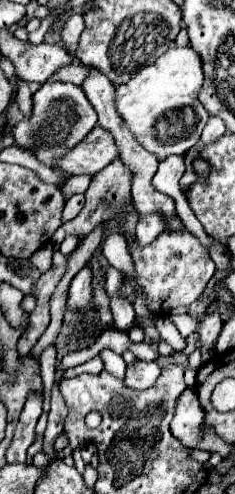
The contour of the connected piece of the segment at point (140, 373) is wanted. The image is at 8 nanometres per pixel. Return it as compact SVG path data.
M137 361L133 367L127 367L125 385L131 389L149 389L157 381L159 373L161 373L161 369L155 361L151 361L151 363Z

